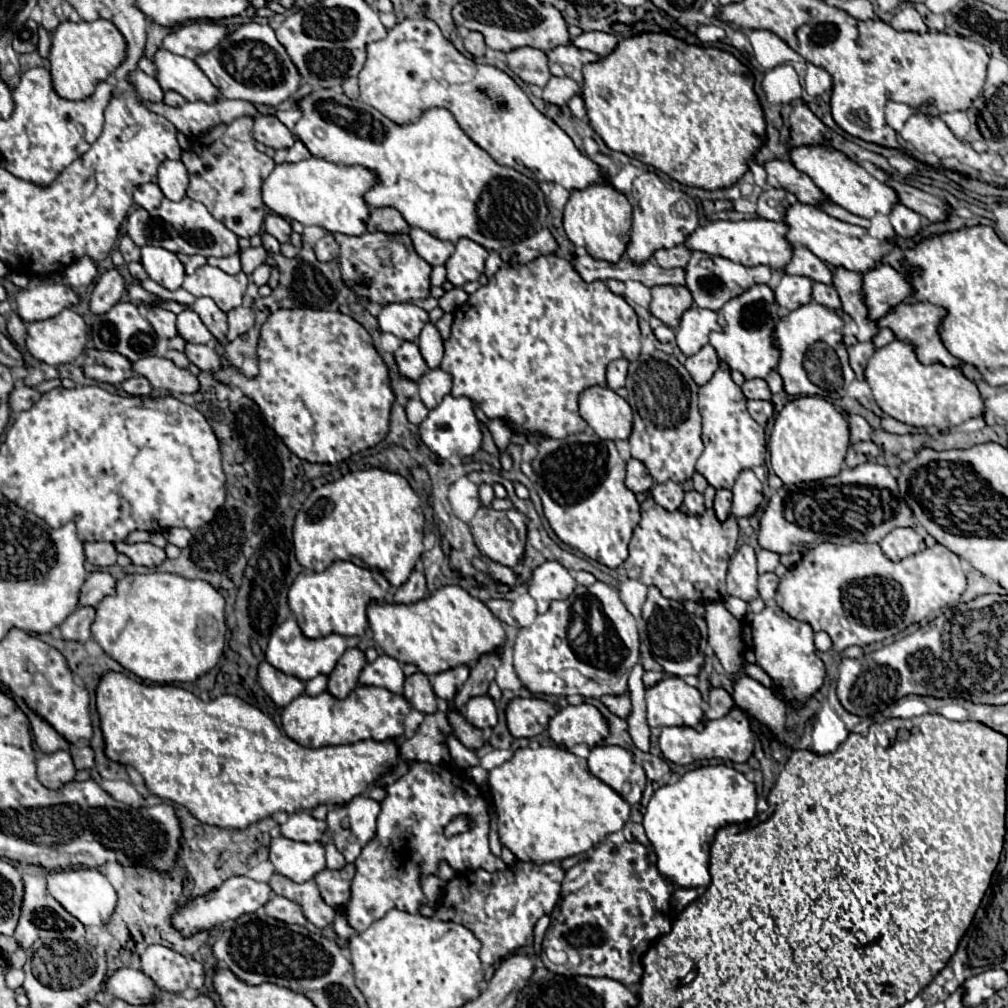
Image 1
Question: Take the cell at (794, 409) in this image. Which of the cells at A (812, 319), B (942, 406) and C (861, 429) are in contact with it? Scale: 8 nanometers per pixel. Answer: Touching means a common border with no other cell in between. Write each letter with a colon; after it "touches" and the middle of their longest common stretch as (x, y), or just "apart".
A: touches (814, 395)
B: apart
C: touches (848, 428)

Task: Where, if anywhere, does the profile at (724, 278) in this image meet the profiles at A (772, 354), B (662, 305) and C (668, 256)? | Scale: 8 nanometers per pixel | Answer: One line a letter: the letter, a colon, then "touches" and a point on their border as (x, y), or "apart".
A: touches (740, 293)
B: touches (690, 293)
C: touches (687, 260)

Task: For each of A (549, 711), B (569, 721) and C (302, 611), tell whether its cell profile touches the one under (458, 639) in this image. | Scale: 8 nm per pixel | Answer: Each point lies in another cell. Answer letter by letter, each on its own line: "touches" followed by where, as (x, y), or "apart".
A: apart
B: apart
C: touches (366, 610)

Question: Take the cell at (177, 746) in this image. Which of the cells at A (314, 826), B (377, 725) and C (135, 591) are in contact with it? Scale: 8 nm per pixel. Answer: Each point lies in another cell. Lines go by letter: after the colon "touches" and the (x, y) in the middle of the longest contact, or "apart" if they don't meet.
A: touches (297, 811)
B: touches (334, 744)
C: touches (163, 684)

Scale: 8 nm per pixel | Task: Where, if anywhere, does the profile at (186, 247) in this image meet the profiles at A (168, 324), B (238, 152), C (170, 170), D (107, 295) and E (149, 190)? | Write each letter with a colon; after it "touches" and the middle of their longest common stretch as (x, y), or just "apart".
A: apart
B: touches (213, 215)
C: touches (174, 200)
D: apart
E: touches (159, 205)

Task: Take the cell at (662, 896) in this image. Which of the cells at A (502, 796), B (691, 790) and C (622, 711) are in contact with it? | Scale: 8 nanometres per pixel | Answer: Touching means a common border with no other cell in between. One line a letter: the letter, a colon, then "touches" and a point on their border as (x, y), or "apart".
A: touches (594, 846)
B: touches (658, 868)
C: apart

